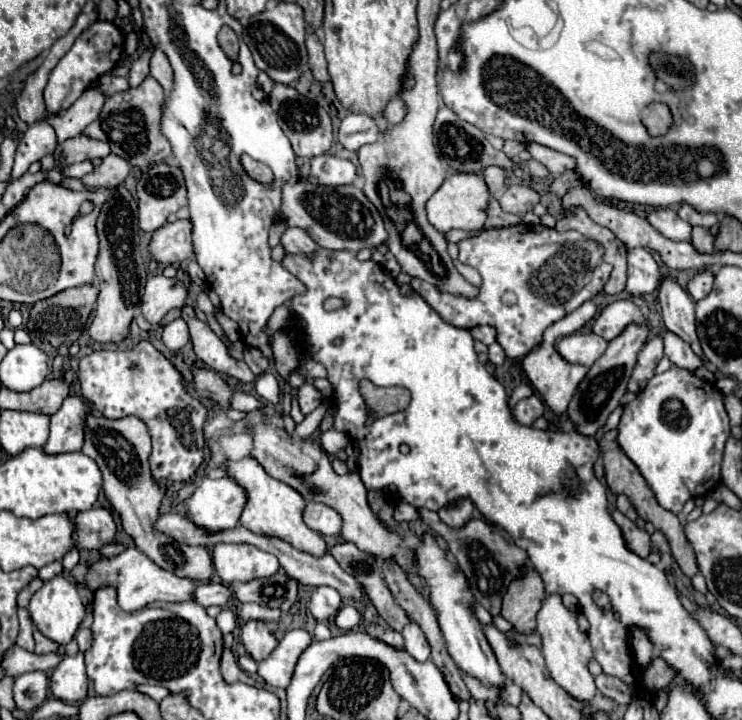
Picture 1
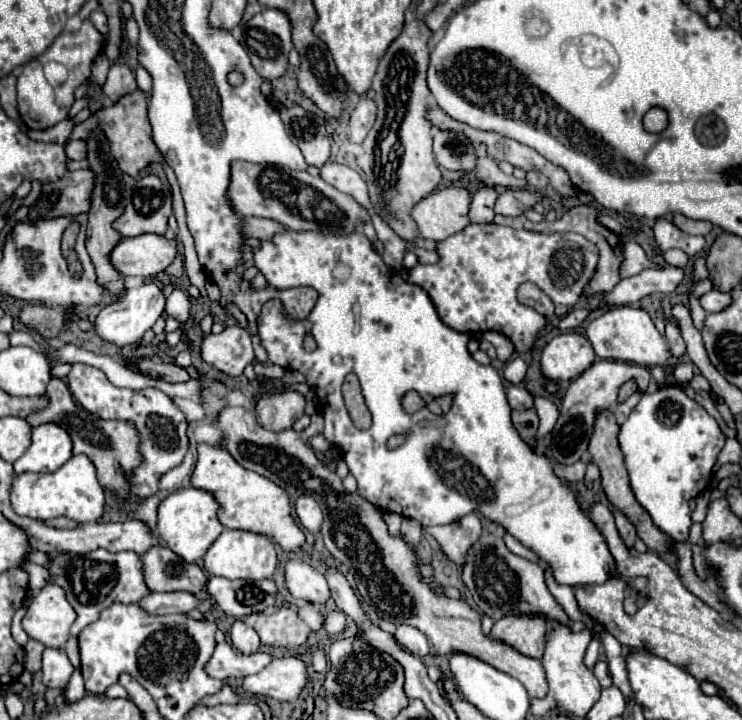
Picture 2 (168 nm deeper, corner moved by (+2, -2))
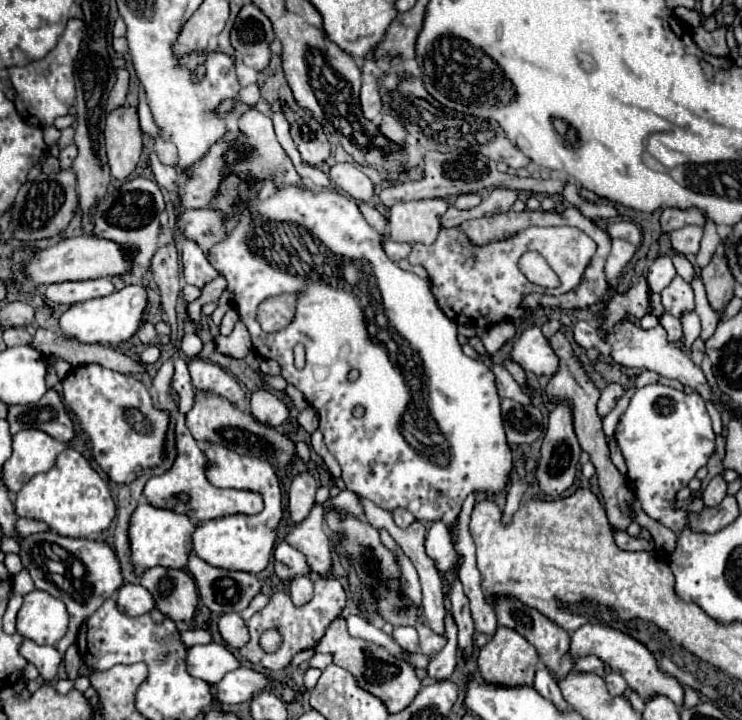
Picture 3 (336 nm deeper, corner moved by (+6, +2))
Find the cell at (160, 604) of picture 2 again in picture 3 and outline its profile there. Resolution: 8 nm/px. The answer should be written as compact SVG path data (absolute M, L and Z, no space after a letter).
M124 585L116 595L118 607L126 617L138 617L144 613L150 613L156 605L150 597L150 591L142 585Z

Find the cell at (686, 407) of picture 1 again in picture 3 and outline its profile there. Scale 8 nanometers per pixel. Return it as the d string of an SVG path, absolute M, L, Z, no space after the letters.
M660 383L636 391L628 409L620 417L616 441L624 453L628 479L634 495L648 517L666 525L674 533L688 527L688 513L676 507L676 493L690 483L700 467L714 453L714 431L706 403L698 393L684 393Z

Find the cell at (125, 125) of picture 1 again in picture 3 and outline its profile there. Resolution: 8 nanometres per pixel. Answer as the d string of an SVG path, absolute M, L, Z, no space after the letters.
M122 105L106 117L106 153L112 177L126 179L138 165L142 153L142 131L132 105Z

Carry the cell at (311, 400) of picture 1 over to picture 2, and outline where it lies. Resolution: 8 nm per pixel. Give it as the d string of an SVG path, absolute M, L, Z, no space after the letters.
M298 391L262 395L256 405L258 423L270 431L284 431L304 415L306 399Z

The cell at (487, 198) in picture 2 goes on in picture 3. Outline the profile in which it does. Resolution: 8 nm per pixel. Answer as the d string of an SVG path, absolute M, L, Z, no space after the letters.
M468 193L468 195L458 195L454 207L458 209L470 209L470 207L476 207L478 203L482 201L482 197L478 193Z

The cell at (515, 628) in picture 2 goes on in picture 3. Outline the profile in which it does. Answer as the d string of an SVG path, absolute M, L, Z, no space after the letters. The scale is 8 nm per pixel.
M502 625L496 629L492 639L484 647L480 647L480 655L478 655L478 669L482 679L500 685L532 685L538 663L540 663L540 655L536 647L514 629L506 629Z

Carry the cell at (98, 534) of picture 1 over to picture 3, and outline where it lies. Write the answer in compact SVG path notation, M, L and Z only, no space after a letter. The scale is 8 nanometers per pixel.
M18 519L16 521L16 529L22 537L34 535L34 533L42 533L42 531L50 531L50 527L44 521L34 521L34 519Z

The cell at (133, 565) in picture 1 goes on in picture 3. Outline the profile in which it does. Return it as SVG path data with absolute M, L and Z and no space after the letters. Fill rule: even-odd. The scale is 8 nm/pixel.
M46 531L46 533L36 533L36 535L30 535L30 537L24 537L24 539L20 539L20 547L22 547L22 549L20 549L20 559L22 559L22 563L24 563L24 565L26 565L26 567L28 567L28 571L30 571L30 575L32 575L32 579L34 579L34 583L36 583L36 589L42 589L42 591L48 591L48 593L50 593L50 595L54 595L54 597L58 597L58 599L62 599L62 601L64 601L64 603L66 603L66 607L68 607L68 613L70 613L70 629L68 629L68 633L66 633L66 635L64 635L64 639L62 639L62 641L60 641L60 643L58 643L58 645L56 645L56 647L58 647L58 651L60 651L60 653L64 653L64 651L66 651L66 649L68 649L68 645L72 645L72 643L74 643L74 641L76 641L76 635L78 635L78 629L80 629L80 625L82 625L82 623L84 623L84 621L86 621L86 619L88 619L88 617L90 617L90 615L92 615L92 613L96 613L96 609L98 609L98 607L100 607L100 605L102 605L102 603L104 603L104 601L106 601L106 599L110 599L110 597L112 597L112 595L116 595L116 593L118 593L118 591L120 591L120 587L122 587L122 585L124 585L124 577L122 577L122 569L120 569L120 561L118 561L118 557L116 557L116 553L114 553L114 549L112 549L112 547L110 547L110 545L106 545L106 543L104 543L104 541L102 541L102 553L100 553L100 545L98 545L98 541L90 541L90 539L68 539L68 537L62 537L62 535L58 535L58 533L54 533L54 531ZM42 541L48 541L48 543L56 543L56 545L60 545L60 547L62 547L62 549L66 549L66 551L68 551L68 555L72 555L72 557L76 557L76 559L80 559L80 561L82 561L82 563L84 563L84 569L86 569L86 573L84 573L84 577L82 577L82 581L80 581L80 583L78 583L78 581L76 581L76 579L70 579L70 581L68 581L68 579L66 579L66 577L64 577L64 575L54 575L54 573L52 573L52 571L50 571L50 569L48 569L48 565L46 565L46 561L48 561L48 557L46 557L46 555L44 555L44 547L42 547Z

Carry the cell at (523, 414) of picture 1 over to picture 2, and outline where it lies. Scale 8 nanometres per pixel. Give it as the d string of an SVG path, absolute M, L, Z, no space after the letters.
M508 385L506 387L506 397L508 397L508 403L510 403L512 409L530 409L530 407L534 407L532 395L522 385Z

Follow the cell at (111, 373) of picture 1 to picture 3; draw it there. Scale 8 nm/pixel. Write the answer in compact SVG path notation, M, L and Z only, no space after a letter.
M80 365L62 381L62 397L90 435L94 461L110 481L118 485L132 483L144 469L158 467L164 461L170 415L154 407L148 389L138 379L102 365Z

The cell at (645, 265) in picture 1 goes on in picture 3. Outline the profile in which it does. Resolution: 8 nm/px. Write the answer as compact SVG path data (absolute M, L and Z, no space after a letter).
M674 277L668 287L662 289L662 305L674 315L680 317L686 309L694 309L694 291L692 287L682 281L682 277Z

